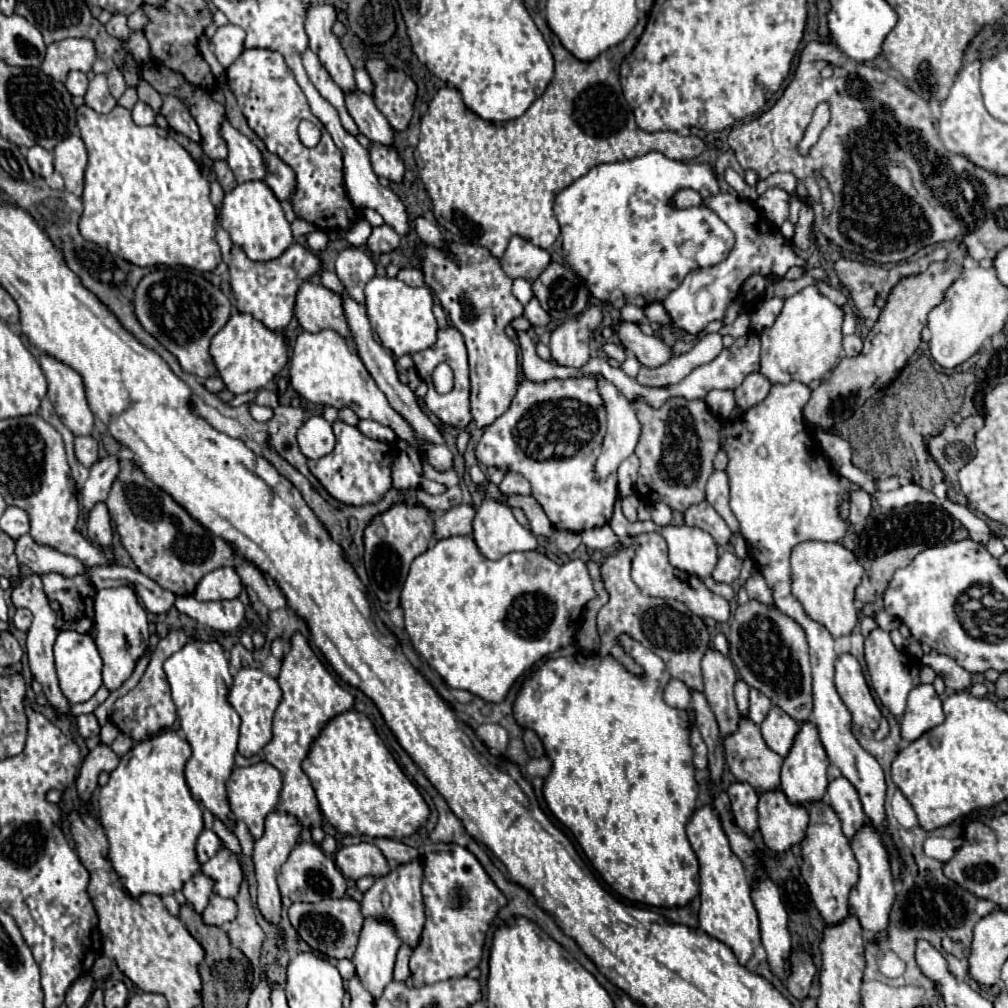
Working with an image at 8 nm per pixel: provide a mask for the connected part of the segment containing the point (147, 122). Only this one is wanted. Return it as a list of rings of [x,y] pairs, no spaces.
[[[137,102],[131,112],[133,112],[133,120],[139,126],[151,126],[151,124],[155,124],[155,112],[145,102]]]

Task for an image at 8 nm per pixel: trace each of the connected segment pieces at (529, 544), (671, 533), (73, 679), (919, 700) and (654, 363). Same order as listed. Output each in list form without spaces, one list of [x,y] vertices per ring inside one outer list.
[[[483,498],[473,520],[473,538],[481,554],[489,560],[499,560],[509,552],[525,552],[537,548],[537,536],[521,526],[511,508]]]
[[[617,506],[615,512],[613,512],[613,518],[611,518],[611,528],[615,534],[619,536],[627,536],[627,534],[637,534],[637,530],[643,530],[643,532],[659,532],[665,540],[667,540],[667,546],[669,546],[669,562],[683,570],[683,572],[689,572],[689,574],[695,574],[699,576],[701,580],[711,576],[711,570],[715,568],[715,562],[717,562],[717,544],[715,540],[711,538],[711,534],[703,532],[701,528],[695,528],[695,526],[687,526],[687,524],[681,524],[681,526],[657,526],[653,520],[645,520],[645,522],[627,522],[621,514],[621,508]]]
[[[63,630],[55,642],[55,668],[63,694],[71,704],[87,702],[101,688],[101,656],[91,634],[79,634],[75,630]]]
[[[919,684],[907,698],[907,710],[901,720],[903,740],[915,740],[927,730],[943,724],[945,714],[941,710],[941,698],[931,684]]]
[[[619,320],[613,326],[613,332],[619,336],[621,344],[625,346],[627,352],[631,352],[633,356],[637,356],[637,360],[643,366],[649,368],[657,368],[661,364],[665,364],[671,358],[671,348],[663,344],[661,338],[657,336],[645,336],[637,324],[633,322],[625,322]]]

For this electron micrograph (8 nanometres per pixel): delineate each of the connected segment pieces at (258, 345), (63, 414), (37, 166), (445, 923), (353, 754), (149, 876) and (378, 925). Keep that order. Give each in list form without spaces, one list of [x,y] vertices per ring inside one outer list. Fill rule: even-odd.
[[[235,312],[223,330],[219,330],[211,340],[211,356],[217,364],[217,372],[223,378],[227,390],[233,394],[261,390],[267,382],[271,382],[287,364],[287,348],[289,344],[283,332],[269,330],[251,314],[243,312]]]
[[[41,354],[41,370],[47,378],[47,396],[51,398],[57,416],[75,436],[91,436],[93,412],[87,406],[83,380],[67,364]]]
[[[31,146],[27,152],[27,164],[35,176],[47,178],[53,174],[53,152],[41,146]]]
[[[427,844],[423,848],[421,860],[425,926],[421,940],[409,960],[415,988],[447,978],[467,976],[469,970],[477,968],[483,956],[487,930],[493,924],[497,912],[507,904],[507,898],[467,848],[459,844]]]
[[[357,710],[335,716],[321,730],[303,762],[303,772],[311,780],[327,822],[343,836],[367,834],[401,840],[415,834],[429,818],[427,802],[397,766],[371,720]]]
[[[175,732],[157,734],[137,742],[129,754],[121,758],[121,764],[109,774],[107,784],[99,792],[99,816],[109,838],[109,858],[121,878],[121,884],[133,898],[139,898],[141,894],[175,894],[191,876],[201,870],[195,844],[203,830],[203,810],[191,796],[191,790],[185,782],[185,764],[189,758],[191,746],[187,740],[179,738]]]
[[[375,918],[365,920],[359,942],[353,964],[361,984],[377,1002],[385,986],[393,980],[393,964],[401,942],[389,922],[379,922]]]

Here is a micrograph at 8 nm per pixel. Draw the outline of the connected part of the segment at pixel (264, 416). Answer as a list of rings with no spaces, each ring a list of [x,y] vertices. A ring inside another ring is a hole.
[[[251,404],[251,416],[253,416],[257,422],[269,422],[269,420],[273,418],[273,408],[265,408],[265,406]]]

